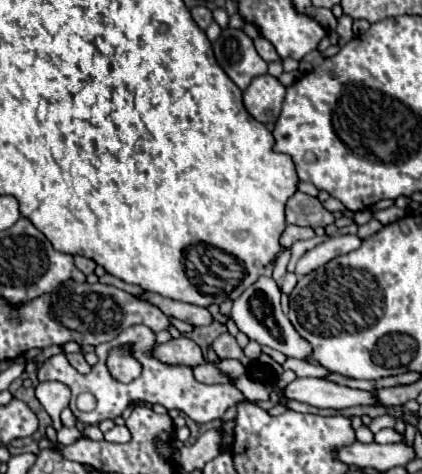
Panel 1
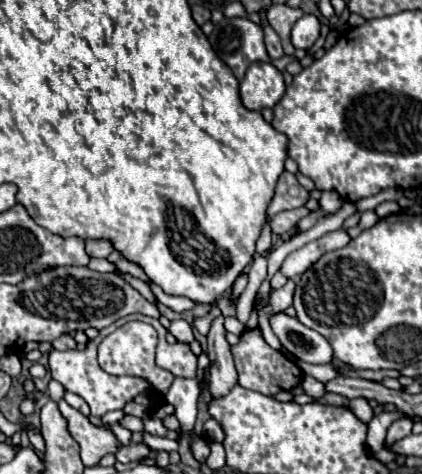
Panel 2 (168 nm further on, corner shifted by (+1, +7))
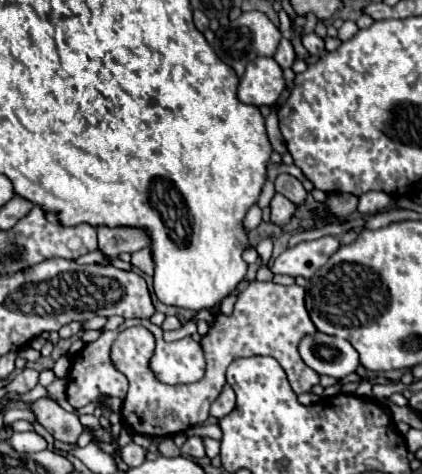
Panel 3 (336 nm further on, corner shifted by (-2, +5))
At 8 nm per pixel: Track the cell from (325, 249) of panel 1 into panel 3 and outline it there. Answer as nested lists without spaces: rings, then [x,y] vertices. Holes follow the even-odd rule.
[[[321,237],[315,241],[303,241],[297,243],[295,247],[285,249],[273,263],[271,271],[281,273],[281,275],[291,275],[291,277],[305,277],[311,279],[315,271],[327,263],[327,259],[339,249],[339,239],[337,237]]]

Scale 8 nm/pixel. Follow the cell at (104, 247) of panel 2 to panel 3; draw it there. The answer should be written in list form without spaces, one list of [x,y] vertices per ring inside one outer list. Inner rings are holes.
[[[97,225],[97,237],[99,237],[99,251],[111,257],[117,257],[119,253],[135,253],[143,247],[151,247],[151,237],[145,229],[139,227],[107,227]]]

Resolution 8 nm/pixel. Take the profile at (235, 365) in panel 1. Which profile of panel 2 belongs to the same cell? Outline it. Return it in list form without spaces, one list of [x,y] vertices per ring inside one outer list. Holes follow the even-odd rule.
[[[216,317],[210,325],[208,333],[208,381],[210,381],[210,393],[212,397],[222,397],[238,383],[238,371],[234,365],[234,357],[230,351],[230,343],[226,341],[226,329],[224,329],[224,317]]]

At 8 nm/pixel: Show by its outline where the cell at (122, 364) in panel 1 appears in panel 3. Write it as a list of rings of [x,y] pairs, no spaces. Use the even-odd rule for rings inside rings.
[[[251,281],[241,291],[233,313],[223,315],[219,313],[209,327],[207,335],[201,337],[201,347],[205,351],[207,371],[201,381],[191,385],[165,385],[159,383],[149,371],[151,351],[155,349],[155,337],[145,327],[131,327],[119,333],[111,347],[113,363],[127,375],[129,379],[129,393],[121,407],[123,425],[133,435],[145,437],[173,437],[177,433],[187,431],[193,425],[203,425],[209,417],[211,403],[219,397],[225,385],[225,371],[231,361],[239,357],[251,355],[269,355],[279,361],[285,369],[287,379],[293,391],[307,393],[313,385],[319,383],[319,375],[307,367],[297,351],[299,341],[305,335],[313,335],[317,327],[313,325],[307,309],[305,309],[305,289],[299,285],[277,285],[273,281],[259,283]]]

